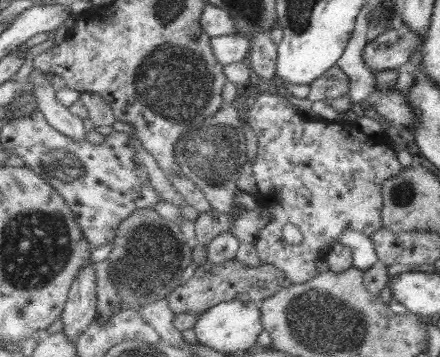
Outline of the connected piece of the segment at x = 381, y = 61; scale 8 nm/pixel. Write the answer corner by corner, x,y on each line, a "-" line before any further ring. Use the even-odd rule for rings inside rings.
398,17
392,21
392,27
374,35
363,51
363,60
374,74
377,71
398,69
410,60
413,53
422,45
422,37
412,31

